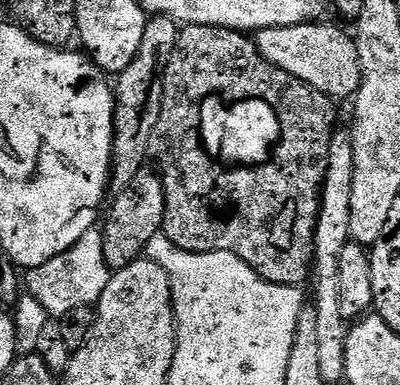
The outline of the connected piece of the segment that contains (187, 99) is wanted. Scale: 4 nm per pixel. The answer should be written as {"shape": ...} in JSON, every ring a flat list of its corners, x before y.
{"shape":[[185,26,177,33,176,46,168,58,164,69,164,91,162,108,158,112,158,124,150,132,148,153,158,167,162,179,164,195,164,224,162,233,178,248,195,254,205,254,211,250,230,252,241,258,258,276,267,282,283,286,303,287,312,273,312,259,316,253,316,221,320,215,320,192,324,188,324,177,330,156,332,135,338,129,336,123,336,106,333,99,322,92,310,88,302,80,290,76,274,64,270,64,260,54,255,41,247,33,239,30,227,30,217,26]]}

